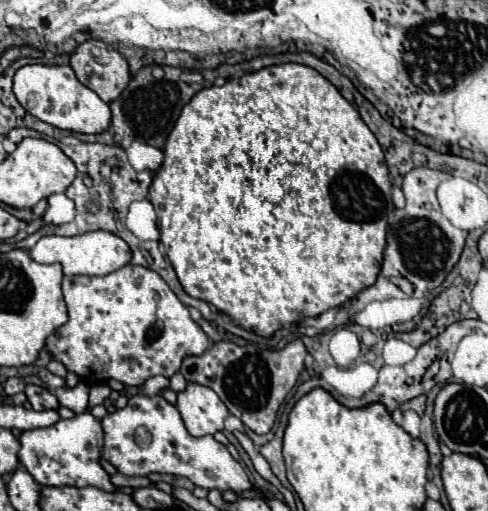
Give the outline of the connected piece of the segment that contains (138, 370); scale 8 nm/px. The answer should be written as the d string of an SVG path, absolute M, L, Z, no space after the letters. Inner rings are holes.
M124 265L122 269L102 277L64 277L62 291L68 305L68 321L48 337L46 349L54 355L54 359L62 361L68 371L74 371L86 385L118 379L124 385L140 387L148 377L154 375L172 377L180 369L180 363L186 355L198 355L210 347L208 335L190 317L188 307L174 295L166 281L148 267Z

